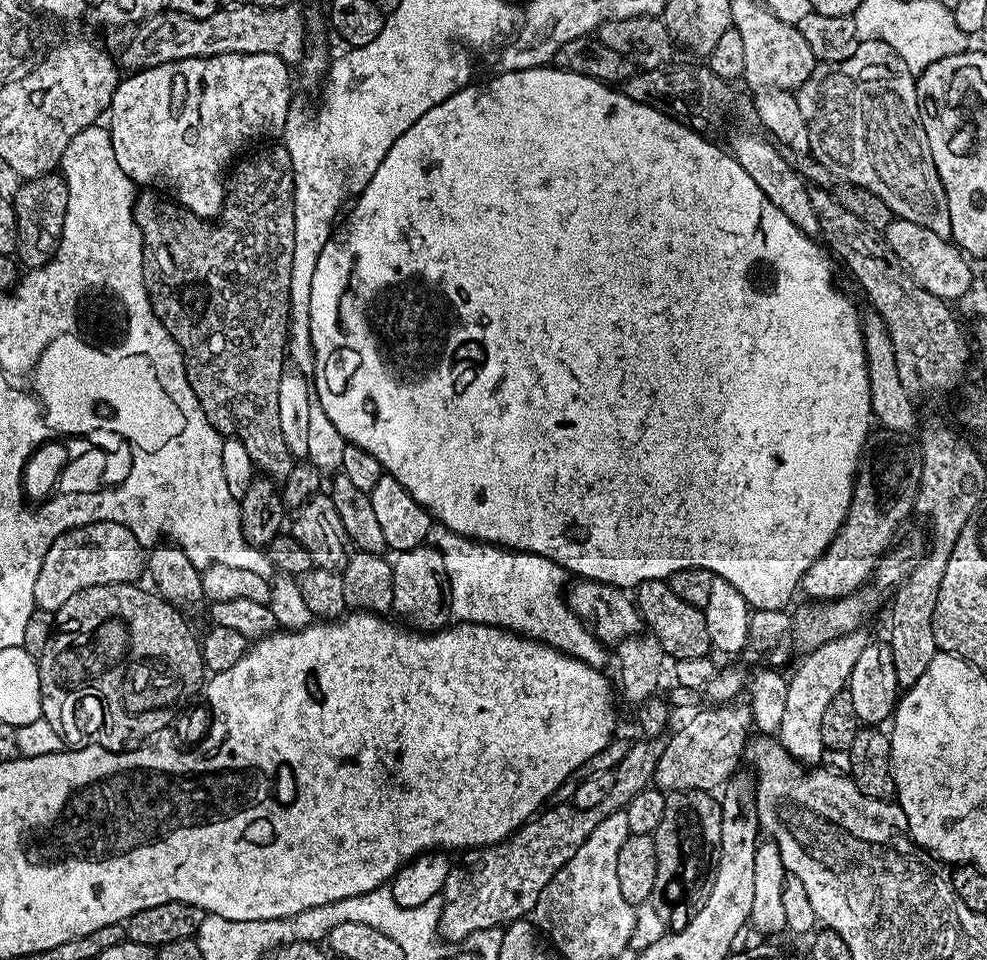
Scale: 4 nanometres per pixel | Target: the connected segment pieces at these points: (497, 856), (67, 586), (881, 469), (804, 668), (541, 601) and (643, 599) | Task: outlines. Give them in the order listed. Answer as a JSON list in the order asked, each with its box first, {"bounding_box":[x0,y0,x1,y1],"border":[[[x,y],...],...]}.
[{"bounding_box":[440,738,665,941],"border":[[[640,738],[640,741],[637,739],[630,752],[626,754],[626,758],[623,758],[614,771],[614,786],[610,789],[610,794],[598,806],[574,808],[571,803],[553,803],[500,844],[489,844],[487,848],[465,851],[461,855],[464,857],[461,858],[460,864],[458,860],[451,876],[448,876],[444,883],[442,893],[444,905],[440,915],[443,939],[467,941],[478,930],[507,926],[512,921],[527,917],[538,902],[542,890],[550,882],[550,878],[554,878],[554,874],[558,874],[558,870],[566,866],[566,862],[570,862],[574,854],[578,854],[578,846],[582,846],[582,842],[586,842],[586,838],[594,834],[594,826],[598,826],[602,818],[623,811],[630,798],[634,798],[634,794],[642,794],[642,790],[646,790],[653,783],[655,767],[663,754],[664,745],[665,741],[660,738]]]},{"bounding_box":[34,522,146,614],"border":[[[94,522],[84,524],[80,528],[71,528],[63,532],[46,550],[46,558],[42,558],[42,570],[38,570],[38,579],[34,581],[34,602],[41,612],[55,614],[59,608],[66,606],[66,601],[74,598],[78,590],[86,590],[99,584],[136,584],[139,576],[146,572],[146,549],[134,538],[134,534],[126,526],[118,522]]]},{"bounding_box":[800,452,921,599],"border":[[[880,452],[877,456],[865,455],[861,459],[847,516],[830,546],[801,580],[800,588],[806,592],[807,599],[847,597],[871,579],[880,559],[893,545],[896,530],[915,511],[921,463],[919,455],[911,456],[908,452]]]},{"bounding_box":[778,630,870,766],"border":[[[859,630],[847,633],[844,637],[834,638],[832,641],[826,642],[824,646],[818,646],[817,649],[807,653],[801,659],[804,661],[801,662],[796,673],[793,676],[791,674],[788,680],[788,689],[786,690],[786,710],[783,711],[778,739],[793,761],[799,762],[804,766],[816,766],[821,763],[825,750],[822,742],[822,713],[826,711],[826,706],[830,706],[830,698],[834,698],[834,694],[847,689],[848,679],[854,670],[854,662],[858,662],[862,650],[866,650],[866,646],[870,642],[870,636],[867,636],[865,632],[864,630]]]},{"bounding_box":[426,522,610,669],"border":[[[439,522],[433,523],[426,543],[428,547],[436,548],[438,554],[442,554],[442,562],[446,562],[446,574],[452,591],[450,616],[453,621],[461,624],[493,624],[495,628],[502,628],[529,640],[548,644],[551,648],[558,648],[592,668],[603,669],[604,663],[610,660],[609,649],[597,640],[591,627],[583,619],[576,617],[568,607],[566,583],[564,584],[566,573],[560,564],[533,552],[514,552],[495,544],[482,544],[471,536],[459,536]]]},{"bounding_box":[634,579,713,661],"border":[[[667,579],[647,580],[636,585],[634,603],[647,631],[662,646],[665,657],[678,661],[682,658],[702,658],[713,651],[704,610],[690,606],[690,602],[682,602],[682,598],[670,590]]]}]

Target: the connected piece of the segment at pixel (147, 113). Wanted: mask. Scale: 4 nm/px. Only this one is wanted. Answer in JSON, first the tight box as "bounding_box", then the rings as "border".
{"bounding_box":[110,54,294,221],"border":[[[218,54],[166,62],[125,75],[112,91],[110,109],[110,131],[118,166],[126,170],[133,184],[167,194],[195,216],[207,221],[219,217],[224,206],[226,173],[245,151],[244,144],[251,140],[264,142],[284,131],[288,109],[294,104],[292,76],[288,72],[289,65],[274,54]]]}

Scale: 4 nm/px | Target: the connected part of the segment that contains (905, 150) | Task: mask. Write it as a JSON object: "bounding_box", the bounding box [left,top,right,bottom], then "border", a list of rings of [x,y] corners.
{"bounding_box":[795,40,952,238],"border":[[[861,40],[860,48],[854,50],[854,54],[842,61],[841,64],[817,63],[816,68],[810,74],[810,78],[795,93],[795,97],[808,123],[808,133],[810,134],[808,148],[814,159],[822,162],[823,166],[828,166],[838,180],[857,184],[859,187],[864,188],[865,192],[876,196],[880,202],[885,203],[892,211],[893,217],[906,222],[918,222],[918,226],[926,226],[926,230],[934,230],[934,234],[945,238],[951,237],[952,227],[950,226],[950,210],[946,202],[946,190],[938,178],[938,166],[934,166],[934,154],[930,154],[930,142],[926,142],[926,130],[922,130],[920,103],[916,100],[916,81],[912,72],[896,56],[895,50],[882,41]]]}

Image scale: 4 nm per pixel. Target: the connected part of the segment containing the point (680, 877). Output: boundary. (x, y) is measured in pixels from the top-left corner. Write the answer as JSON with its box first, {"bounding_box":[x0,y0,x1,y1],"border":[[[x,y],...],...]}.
{"bounding_box":[651,792,722,929],"border":[[[674,792],[667,793],[666,814],[662,814],[662,823],[654,834],[656,841],[656,857],[658,858],[658,874],[654,878],[651,907],[656,907],[656,912],[669,925],[669,929],[685,928],[702,910],[706,898],[712,889],[716,877],[716,867],[722,846],[722,810],[720,801],[712,792]]]}

